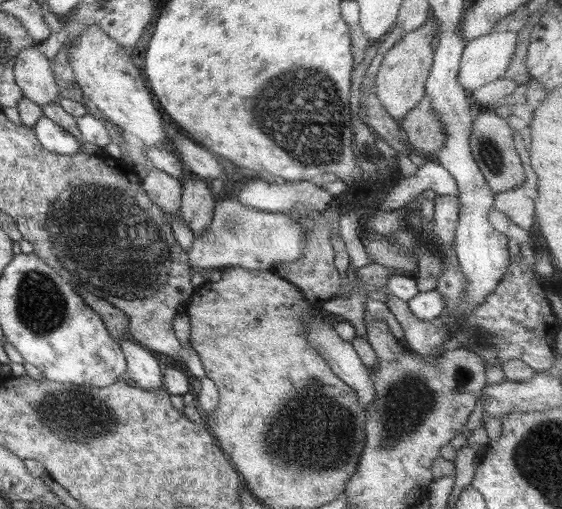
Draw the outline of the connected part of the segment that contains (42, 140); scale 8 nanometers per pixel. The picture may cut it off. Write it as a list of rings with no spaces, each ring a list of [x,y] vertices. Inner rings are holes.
[[[44,114],[32,127],[36,139],[46,150],[56,154],[80,153],[80,142]]]

